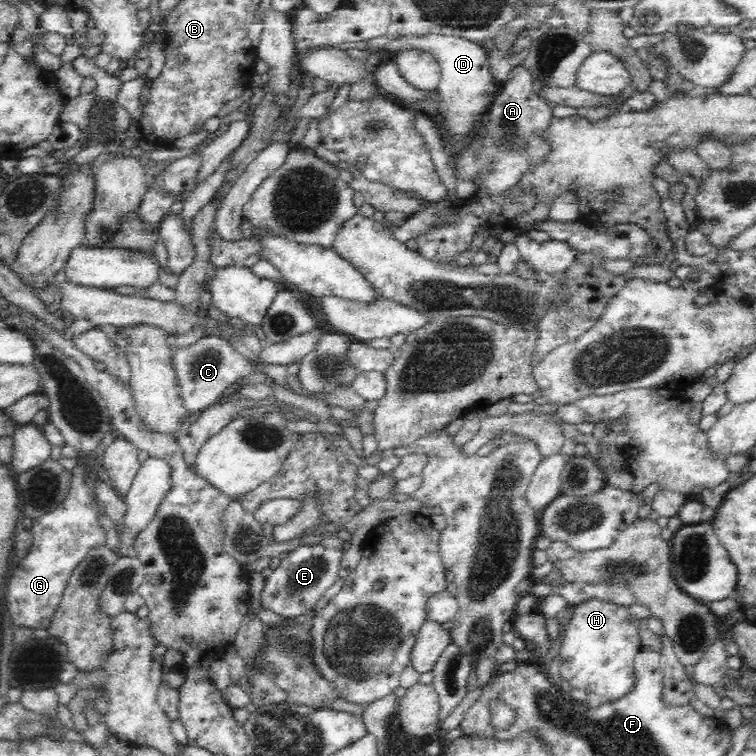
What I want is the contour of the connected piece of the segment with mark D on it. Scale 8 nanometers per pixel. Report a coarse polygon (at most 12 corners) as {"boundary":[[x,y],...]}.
{"boundary":[[392,32],[384,60],[426,53],[441,72],[447,130],[455,136],[488,109],[486,50],[456,35]]}

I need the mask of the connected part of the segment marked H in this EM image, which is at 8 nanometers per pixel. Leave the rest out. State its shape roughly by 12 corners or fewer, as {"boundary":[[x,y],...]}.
{"boundary":[[573,604],[559,655],[572,686],[616,698],[642,646],[628,606]]}

